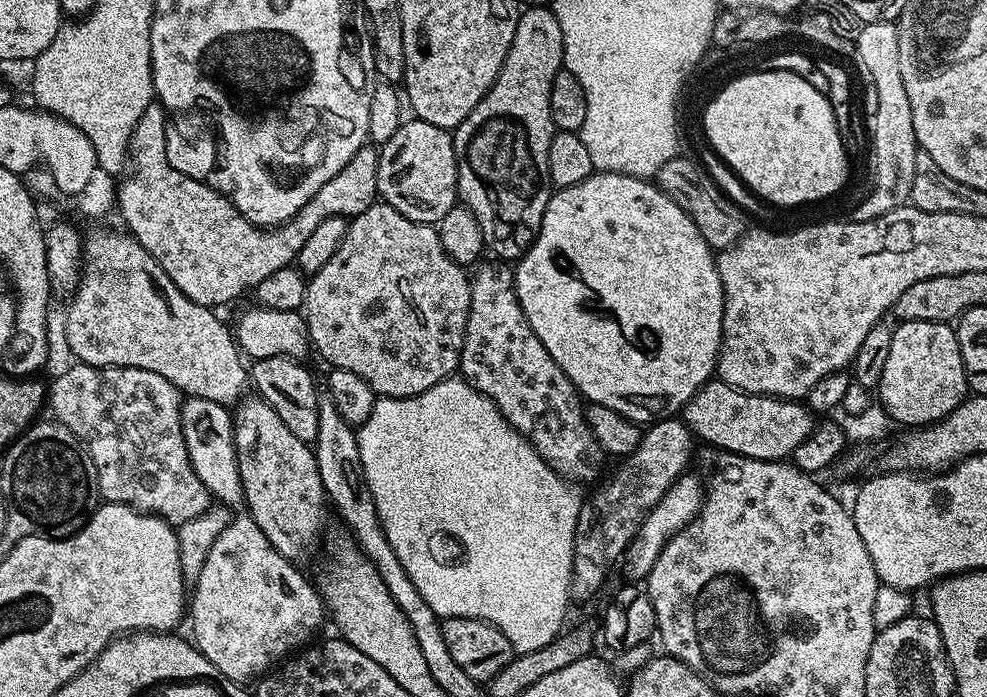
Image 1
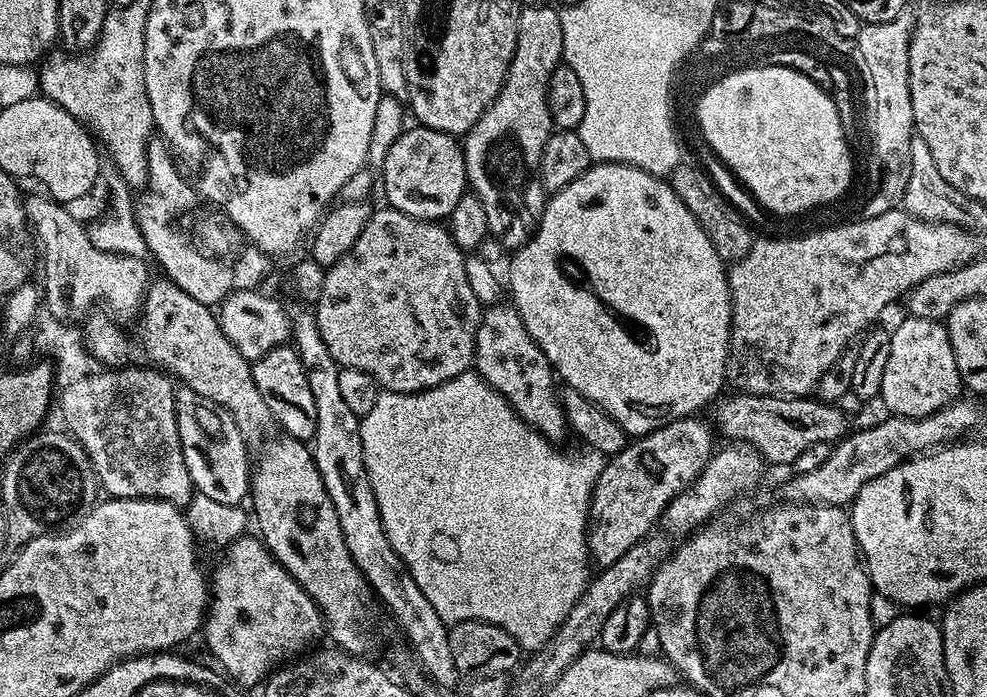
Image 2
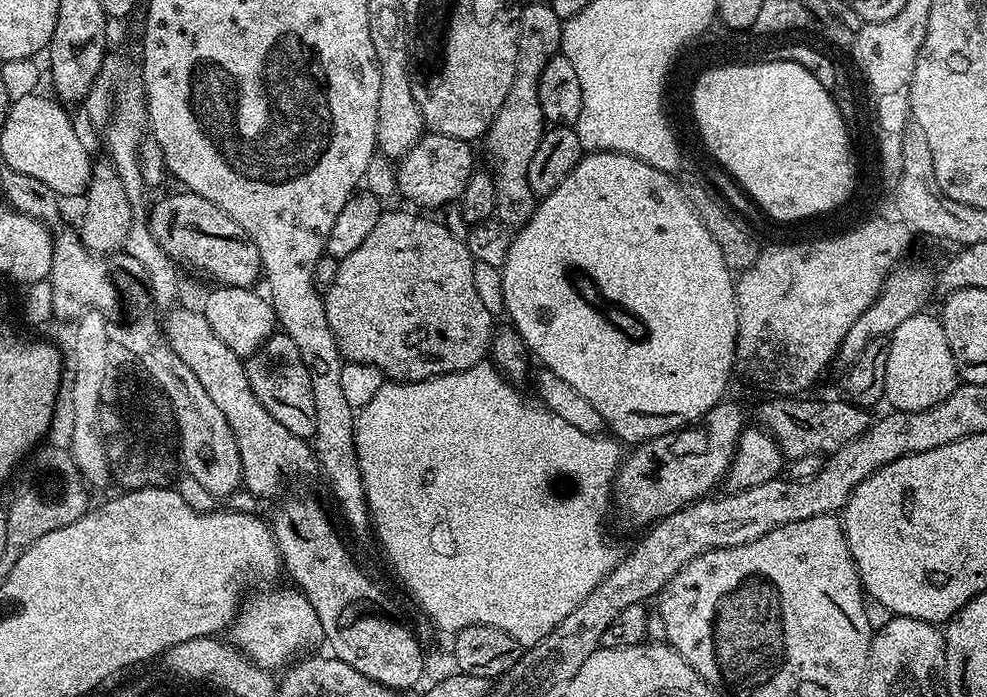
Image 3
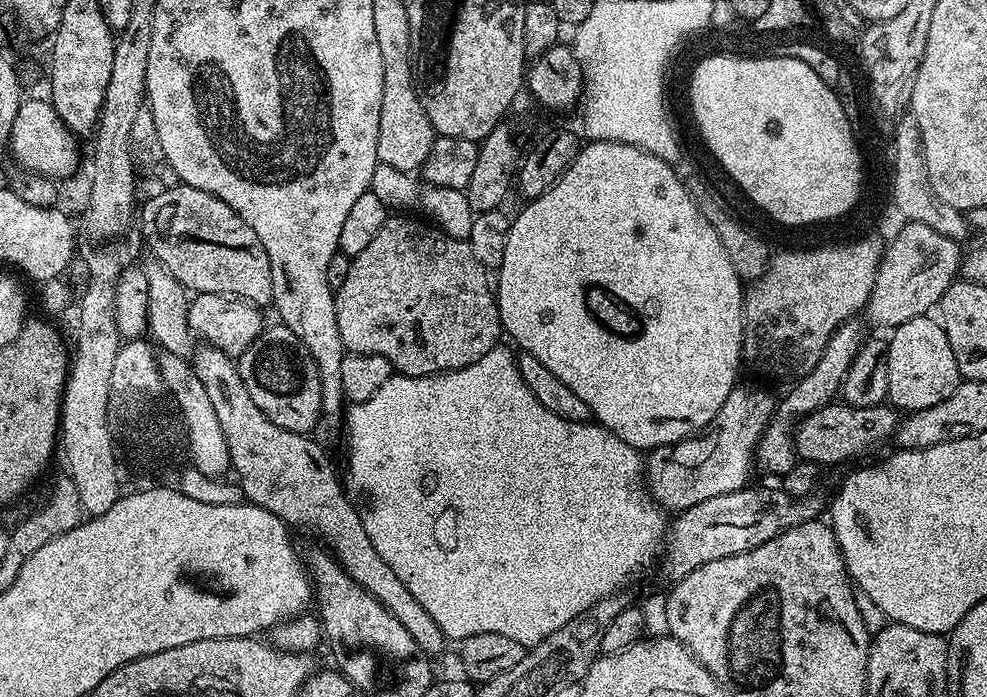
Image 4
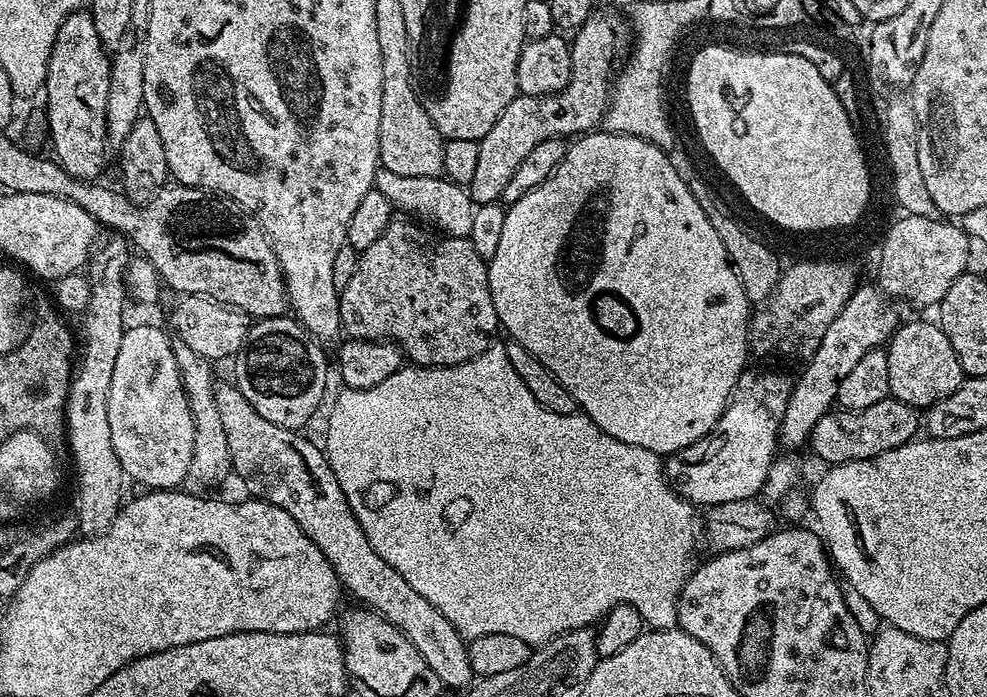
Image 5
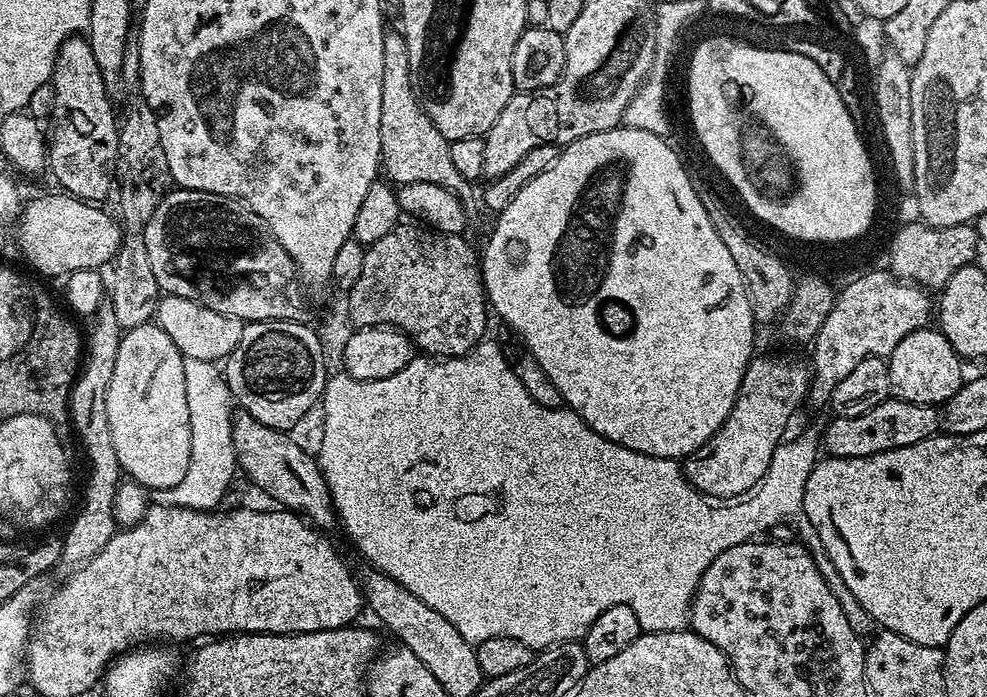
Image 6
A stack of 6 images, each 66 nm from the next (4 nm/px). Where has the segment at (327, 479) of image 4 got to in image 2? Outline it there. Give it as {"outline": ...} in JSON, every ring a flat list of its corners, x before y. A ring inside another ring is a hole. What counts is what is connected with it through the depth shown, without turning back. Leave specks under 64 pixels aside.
{"outline":[[153,279,149,283,144,295,142,315,139,317,139,320,141,319,140,344,144,347,145,354,153,360,149,361,157,369,175,377,181,385,192,388,203,397,216,402,218,406,224,407,233,416,234,422,238,424,242,438,247,442,253,442,268,427,273,427,274,421,266,406,266,401,262,399,262,394,258,394,258,386,254,386,251,363,246,358,242,358,242,354,238,354,238,350,234,350,230,338,226,338,226,334,222,334,217,313,209,305,190,298,190,294,186,294,186,290,182,290,171,280,159,279]]}

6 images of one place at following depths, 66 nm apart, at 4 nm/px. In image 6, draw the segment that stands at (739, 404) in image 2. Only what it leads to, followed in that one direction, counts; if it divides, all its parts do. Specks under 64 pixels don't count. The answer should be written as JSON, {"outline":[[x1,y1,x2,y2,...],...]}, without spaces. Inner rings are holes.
{"outline":[[889,398,878,402,874,410,857,416,836,416,822,432,822,448,828,456,862,458,886,450,898,450,902,446,914,446,914,442,937,435,942,428,942,416,933,405,915,404]]}

